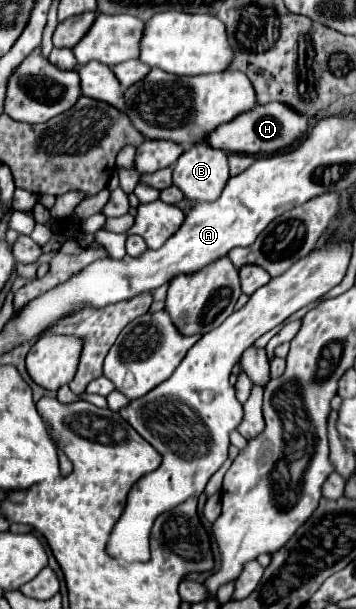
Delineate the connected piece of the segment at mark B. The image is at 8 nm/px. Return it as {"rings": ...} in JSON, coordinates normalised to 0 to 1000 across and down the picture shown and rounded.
{"rings":[[[567,232],[567,235],[545,235],[534,241],[522,241],[522,248],[500,258],[500,264],[483,271],[483,294],[489,294],[489,304],[517,317],[522,327],[534,330],[601,330],[635,297],[640,297],[640,268],[635,268],[635,258],[640,251],[635,248],[618,248],[618,245],[601,245],[590,235]]]}

